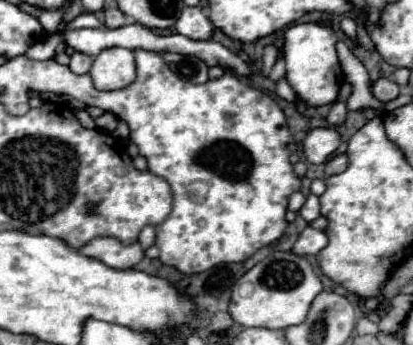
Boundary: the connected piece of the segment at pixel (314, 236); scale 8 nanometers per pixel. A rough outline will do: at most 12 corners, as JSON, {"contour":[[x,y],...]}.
{"contour":[[307,225],[295,241],[297,255],[317,255],[327,243],[325,231]]}

